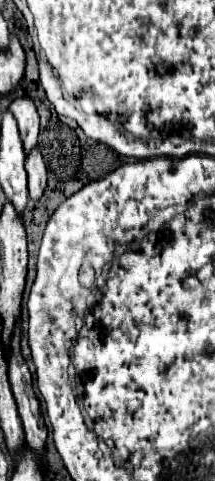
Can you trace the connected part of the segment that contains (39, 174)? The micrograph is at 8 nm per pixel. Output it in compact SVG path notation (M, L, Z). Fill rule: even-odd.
M39 148L29 152L29 156L25 160L25 170L29 174L29 196L33 200L37 200L37 198L41 198L45 184L47 184L47 168L45 168Z

